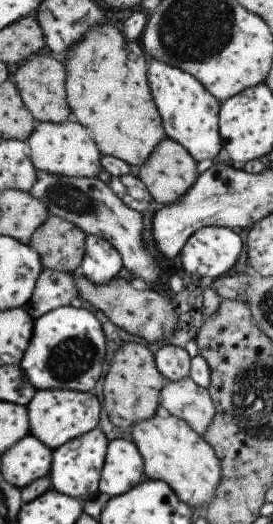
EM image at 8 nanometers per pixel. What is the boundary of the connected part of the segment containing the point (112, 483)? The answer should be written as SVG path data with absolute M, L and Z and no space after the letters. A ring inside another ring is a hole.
M129 438L108 441L97 484L98 492L112 498L124 494L142 478L143 460L136 445Z

